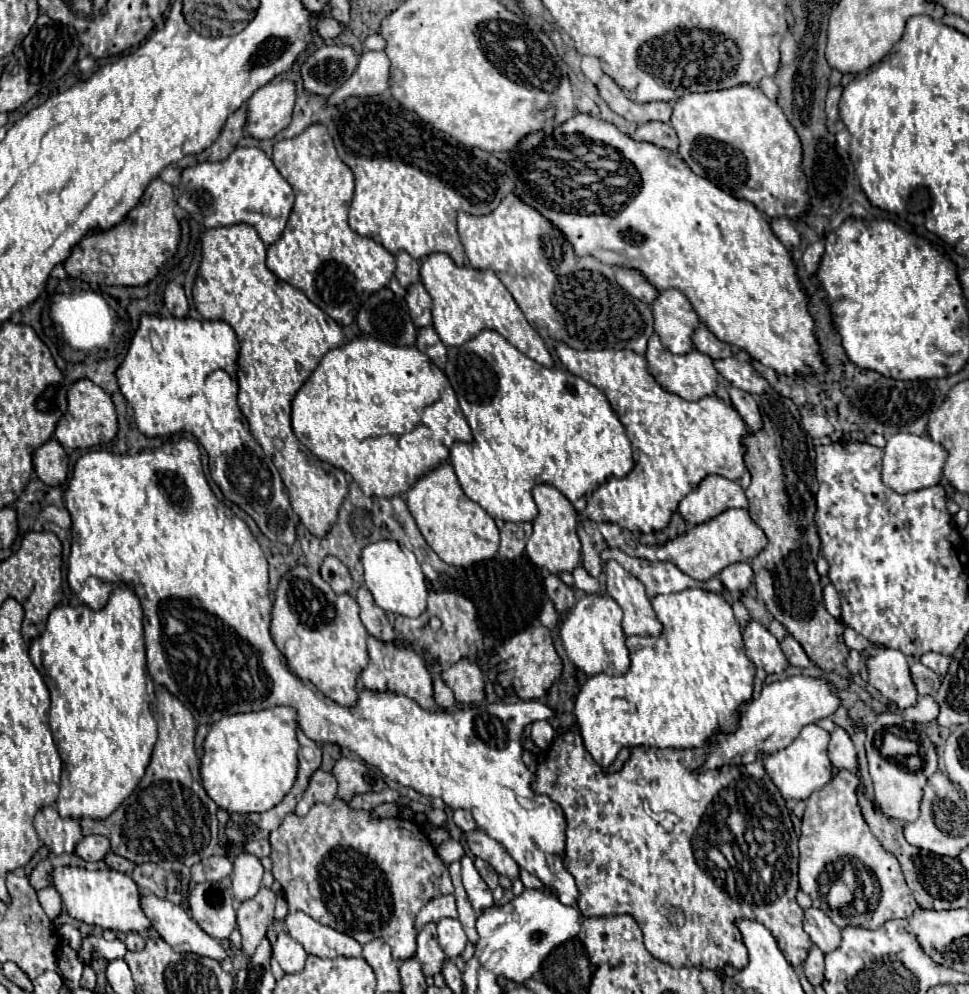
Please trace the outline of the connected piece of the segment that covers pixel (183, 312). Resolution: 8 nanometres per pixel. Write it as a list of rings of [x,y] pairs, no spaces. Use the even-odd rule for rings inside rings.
[[[170,281],[166,285],[164,305],[166,305],[166,309],[170,311],[172,317],[186,317],[188,315],[188,299],[184,295],[184,289],[178,283]]]

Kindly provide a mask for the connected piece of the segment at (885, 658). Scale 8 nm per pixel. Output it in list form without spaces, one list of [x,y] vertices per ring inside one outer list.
[[[866,649],[864,655],[868,657],[866,665],[868,665],[868,683],[872,687],[876,687],[884,697],[888,697],[890,701],[894,701],[900,709],[912,707],[918,701],[918,693],[916,693],[916,685],[912,685],[912,675],[908,669],[908,659],[902,651],[896,649]]]

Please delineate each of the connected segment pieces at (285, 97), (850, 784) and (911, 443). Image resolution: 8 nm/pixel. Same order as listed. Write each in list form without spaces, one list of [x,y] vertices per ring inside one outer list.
[[[270,81],[248,99],[244,131],[254,139],[270,139],[290,125],[296,89],[292,81]]]
[[[840,769],[824,789],[818,789],[808,797],[806,801],[806,813],[802,817],[802,835],[800,835],[800,889],[812,897],[812,906],[818,909],[826,910],[827,904],[823,902],[819,894],[818,878],[824,871],[828,863],[834,863],[842,857],[850,859],[860,859],[866,869],[872,871],[880,885],[880,901],[878,907],[872,915],[870,929],[876,929],[884,925],[890,919],[910,919],[912,913],[918,909],[918,903],[914,901],[914,895],[910,887],[904,881],[900,863],[896,861],[894,855],[890,855],[880,841],[870,833],[862,809],[858,805],[858,793],[862,791],[860,775]]]
[[[896,433],[888,439],[884,447],[882,481],[900,495],[934,487],[940,483],[944,461],[946,461],[946,449],[940,443],[934,443],[930,437],[920,437],[914,433]]]

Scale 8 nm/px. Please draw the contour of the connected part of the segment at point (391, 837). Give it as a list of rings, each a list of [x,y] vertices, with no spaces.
[[[334,799],[332,805],[324,805],[324,803],[316,803],[308,815],[304,817],[298,817],[296,813],[290,813],[284,817],[282,825],[270,833],[270,843],[272,843],[272,853],[270,853],[270,859],[274,863],[274,879],[282,885],[284,889],[284,895],[288,899],[288,905],[290,905],[290,911],[304,911],[308,913],[312,919],[320,921],[322,925],[328,925],[340,933],[348,933],[350,937],[354,937],[356,941],[360,941],[362,945],[380,937],[384,939],[390,947],[392,947],[392,957],[396,961],[404,961],[408,957],[414,957],[416,955],[416,935],[418,935],[418,929],[416,929],[416,915],[418,911],[432,899],[436,897],[442,897],[442,895],[450,895],[454,893],[454,885],[452,885],[452,879],[450,879],[450,873],[448,873],[448,867],[440,861],[434,845],[430,843],[428,835],[422,831],[422,827],[416,827],[412,821],[408,819],[402,819],[402,817],[390,817],[390,819],[372,819],[368,811],[354,811],[346,805],[346,801],[342,799]]]

